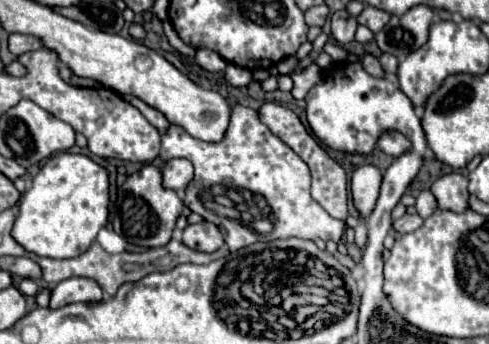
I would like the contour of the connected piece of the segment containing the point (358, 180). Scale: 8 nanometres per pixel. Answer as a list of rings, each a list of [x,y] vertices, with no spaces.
[[[361,166],[353,172],[351,196],[353,196],[353,204],[357,212],[363,218],[367,218],[375,208],[375,202],[379,198],[381,180],[383,180],[383,174],[375,166]]]

